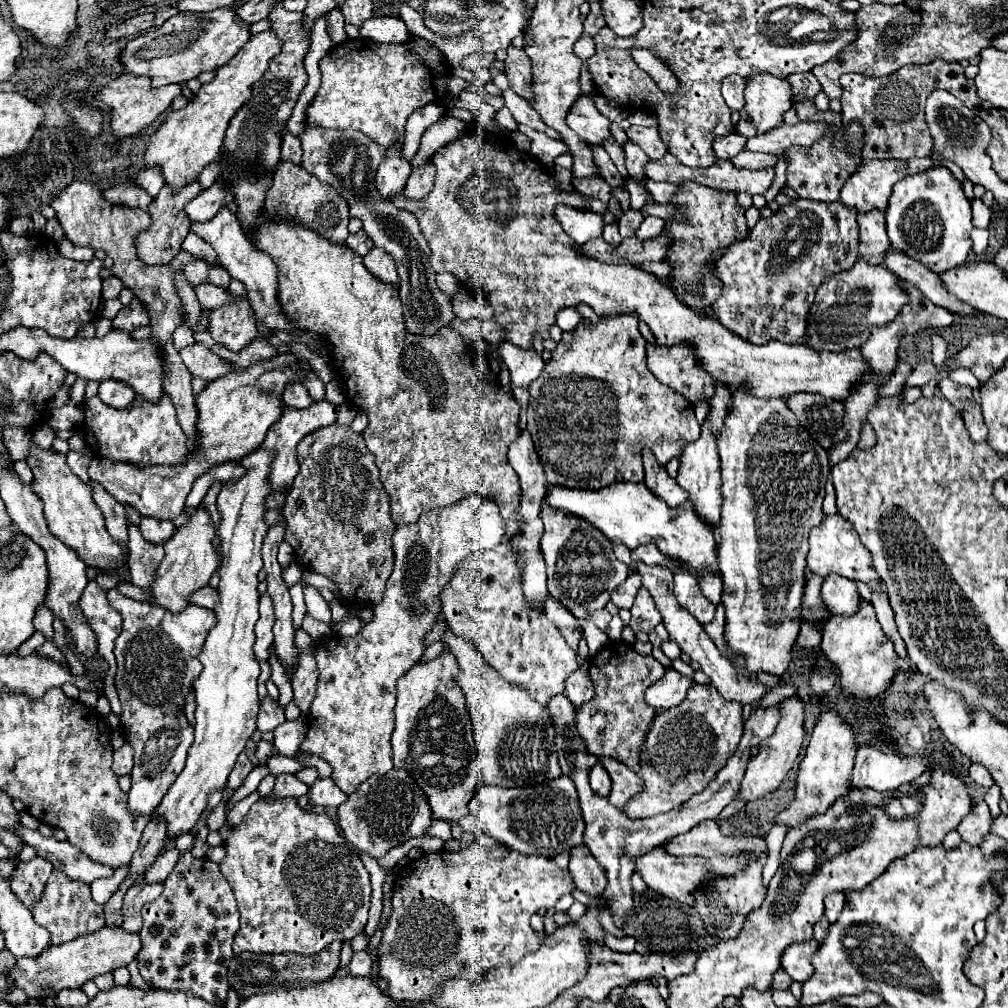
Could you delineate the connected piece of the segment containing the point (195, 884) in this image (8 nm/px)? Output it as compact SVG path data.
M182 853L178 865L164 881L162 895L142 911L142 949L138 953L140 975L156 989L188 991L208 1003L224 1003L228 997L228 963L232 939L240 929L240 915L230 883L210 859L194 859Z

